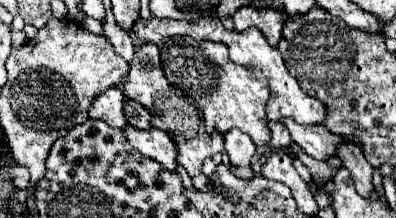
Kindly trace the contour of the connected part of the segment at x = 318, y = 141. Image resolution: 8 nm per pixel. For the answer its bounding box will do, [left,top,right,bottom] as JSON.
[283,120,343,160]

